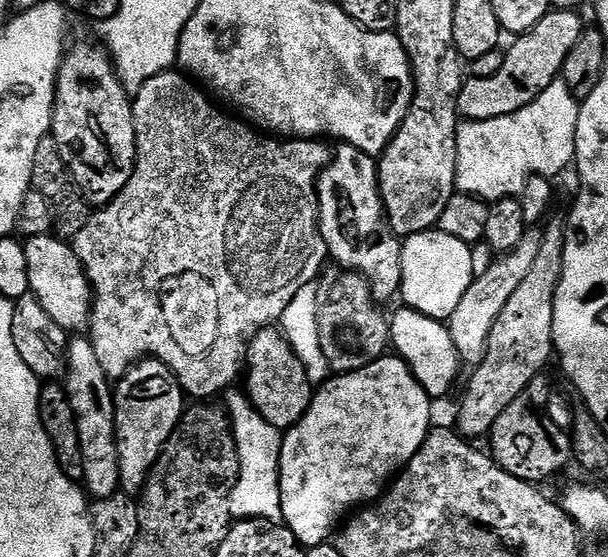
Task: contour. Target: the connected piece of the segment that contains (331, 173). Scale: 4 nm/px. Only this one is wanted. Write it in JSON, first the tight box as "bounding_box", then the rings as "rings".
{"bounding_box":[317,143,402,302],"rings":[[[342,143],[332,153],[329,165],[317,179],[317,207],[321,214],[321,233],[329,256],[349,272],[358,272],[373,291],[373,297],[385,302],[401,291],[402,241],[389,228],[381,187],[377,181],[378,161],[355,146]]]}

